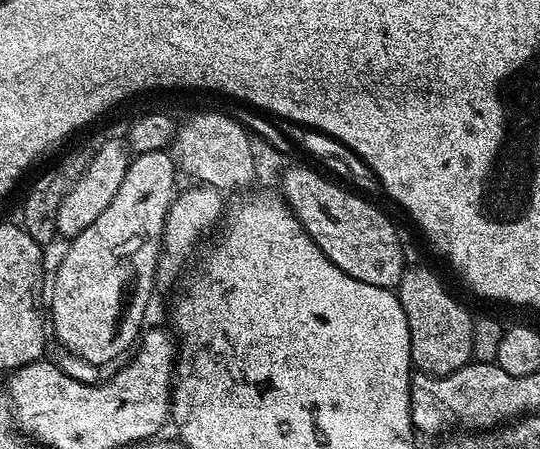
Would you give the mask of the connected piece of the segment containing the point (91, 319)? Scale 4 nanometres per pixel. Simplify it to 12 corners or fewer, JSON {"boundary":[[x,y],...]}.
{"boundary":[[171,152],[135,154],[52,283],[61,350],[104,367],[145,328]]}

